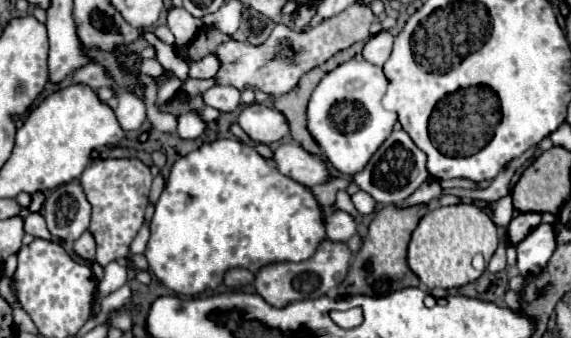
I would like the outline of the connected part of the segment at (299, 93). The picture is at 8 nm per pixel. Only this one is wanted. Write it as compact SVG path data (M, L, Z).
M325 65L315 67L313 71L305 73L301 77L301 83L293 91L289 91L289 93L285 93L285 95L281 95L281 97L275 99L275 109L285 115L293 141L297 141L301 147L305 147L305 151L309 151L311 155L319 155L319 147L311 139L311 135L307 131L305 107L307 107L311 91L317 87L317 83L321 81L321 77L325 75L323 67Z

